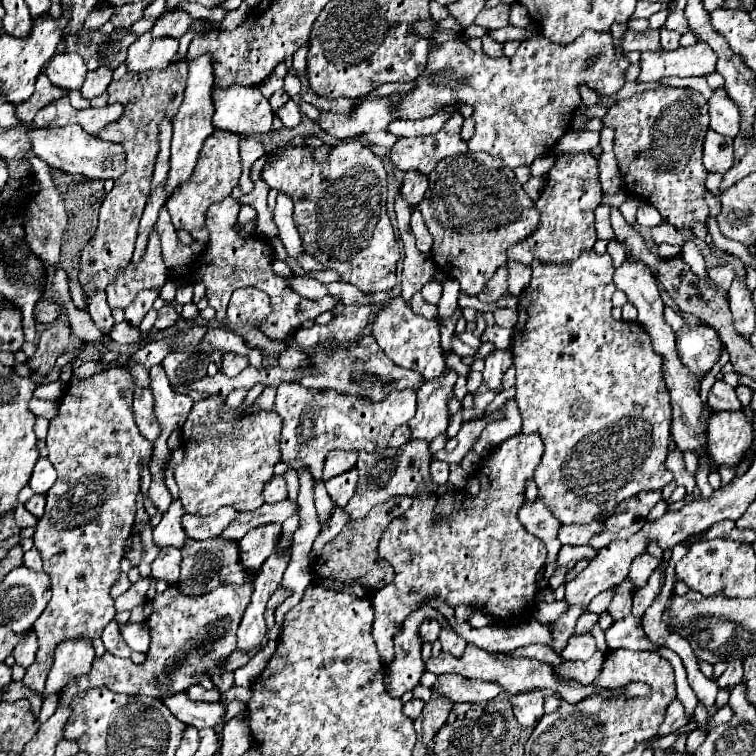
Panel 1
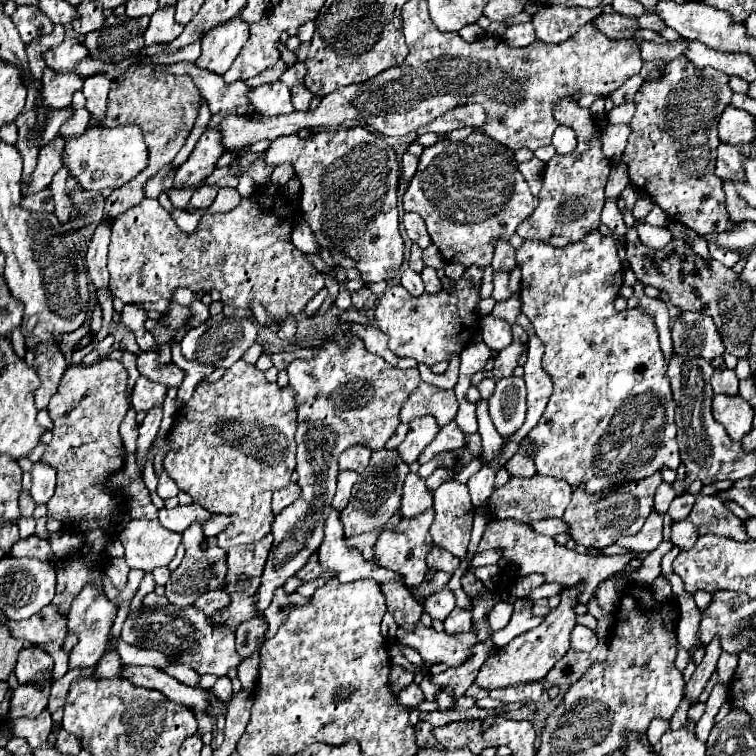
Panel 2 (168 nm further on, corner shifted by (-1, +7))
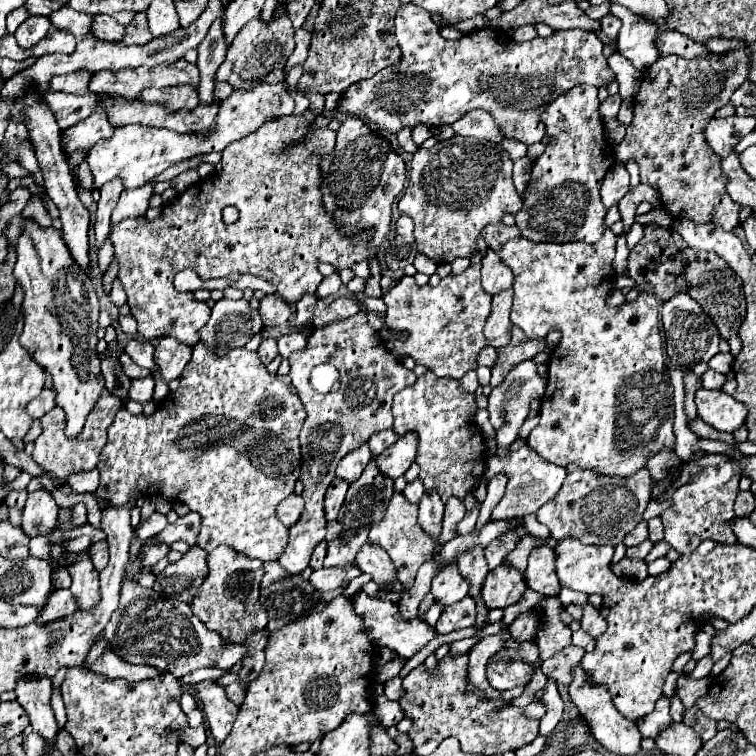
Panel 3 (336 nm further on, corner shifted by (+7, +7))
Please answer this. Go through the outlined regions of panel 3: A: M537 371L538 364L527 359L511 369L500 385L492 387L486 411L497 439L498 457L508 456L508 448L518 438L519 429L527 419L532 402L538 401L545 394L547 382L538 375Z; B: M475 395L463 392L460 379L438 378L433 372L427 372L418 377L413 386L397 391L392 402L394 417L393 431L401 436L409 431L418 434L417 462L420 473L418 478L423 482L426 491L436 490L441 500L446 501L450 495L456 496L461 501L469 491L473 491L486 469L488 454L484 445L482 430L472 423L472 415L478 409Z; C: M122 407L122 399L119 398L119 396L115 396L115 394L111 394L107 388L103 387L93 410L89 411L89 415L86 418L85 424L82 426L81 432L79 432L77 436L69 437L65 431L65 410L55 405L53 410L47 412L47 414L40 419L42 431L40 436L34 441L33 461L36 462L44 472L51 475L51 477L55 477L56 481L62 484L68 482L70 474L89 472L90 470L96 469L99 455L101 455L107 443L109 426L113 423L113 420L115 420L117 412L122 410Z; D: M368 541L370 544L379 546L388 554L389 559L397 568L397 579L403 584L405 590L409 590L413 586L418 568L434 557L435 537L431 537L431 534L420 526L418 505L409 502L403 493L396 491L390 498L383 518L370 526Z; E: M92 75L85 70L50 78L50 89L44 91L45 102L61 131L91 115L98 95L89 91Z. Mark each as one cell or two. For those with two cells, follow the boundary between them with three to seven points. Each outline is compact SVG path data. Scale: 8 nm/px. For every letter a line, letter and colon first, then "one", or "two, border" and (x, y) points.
A: one
B: one
C: one
D: one
E: two, border (50, 89), (76, 94), (89, 91)

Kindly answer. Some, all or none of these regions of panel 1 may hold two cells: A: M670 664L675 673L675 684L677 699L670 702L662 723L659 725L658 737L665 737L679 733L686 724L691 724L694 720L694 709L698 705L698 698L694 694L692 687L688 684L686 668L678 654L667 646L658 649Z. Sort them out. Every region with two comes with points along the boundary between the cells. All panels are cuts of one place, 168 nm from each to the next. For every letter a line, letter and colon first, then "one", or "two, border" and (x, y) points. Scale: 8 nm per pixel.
A: two, border (677, 698), (683, 707), (687, 723)

